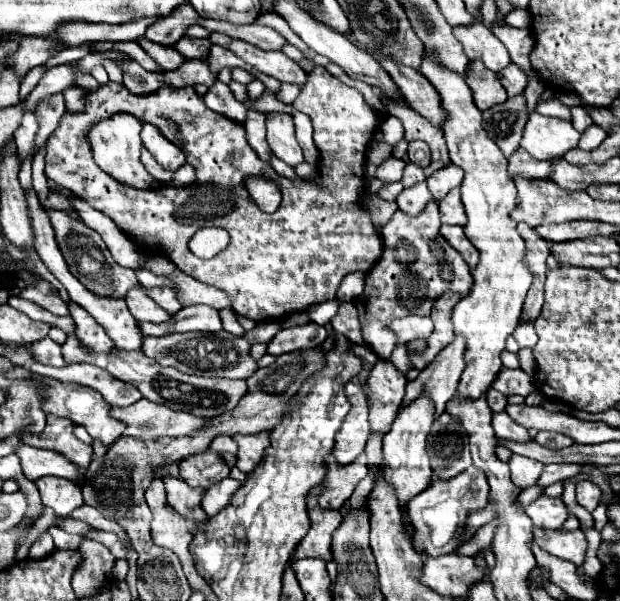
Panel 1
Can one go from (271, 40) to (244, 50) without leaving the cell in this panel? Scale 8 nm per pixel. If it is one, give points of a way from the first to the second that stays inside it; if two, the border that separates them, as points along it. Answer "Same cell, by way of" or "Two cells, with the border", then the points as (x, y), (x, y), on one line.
Two cells, with the border (211, 32), (227, 33), (235, 40), (247, 41), (264, 51), (282, 50)

